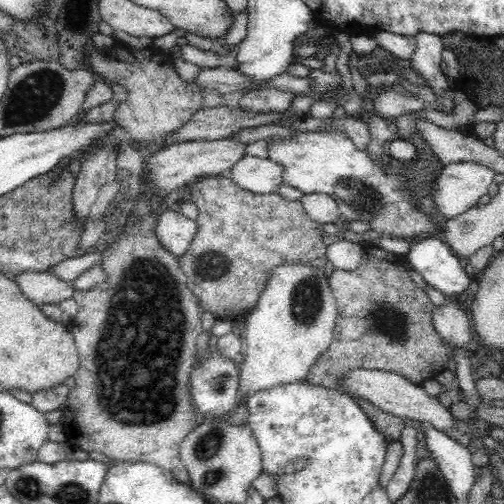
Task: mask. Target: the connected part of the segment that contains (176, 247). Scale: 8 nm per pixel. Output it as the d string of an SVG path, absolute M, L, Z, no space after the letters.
M167 209L159 217L155 228L162 248L171 252L177 259L186 254L197 231L197 223L184 217L178 210Z

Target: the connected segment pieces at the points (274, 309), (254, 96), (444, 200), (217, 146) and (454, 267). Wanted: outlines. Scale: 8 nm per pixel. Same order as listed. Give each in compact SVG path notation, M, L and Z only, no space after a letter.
M286 261L267 273L266 284L242 331L246 354L239 360L239 394L244 399L259 389L306 381L310 366L330 345L337 304L329 287L329 270L304 261Z
M262 87L244 95L239 106L242 111L248 113L282 113L288 110L294 98L296 95L292 95L292 92Z
M457 162L447 164L438 173L436 180L429 188L429 194L424 196L425 201L433 202L437 205L438 214L441 214L442 219L451 220L478 205L478 200L481 196L487 194L492 178L494 178L494 169L486 168L486 165L471 163L471 162Z
M232 138L218 141L187 141L168 145L164 150L154 155L150 160L150 169L156 179L156 185L164 188L165 192L175 194L177 188L189 184L190 180L198 176L225 176L231 170L234 163L246 156L247 144L241 144Z
M430 237L414 241L406 255L411 266L420 273L422 281L439 290L446 297L451 294L462 294L470 286L471 277L468 277L465 270L462 269L460 257L452 251L449 245L438 238Z

